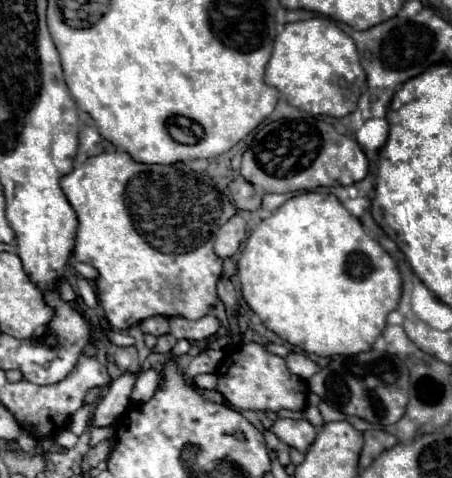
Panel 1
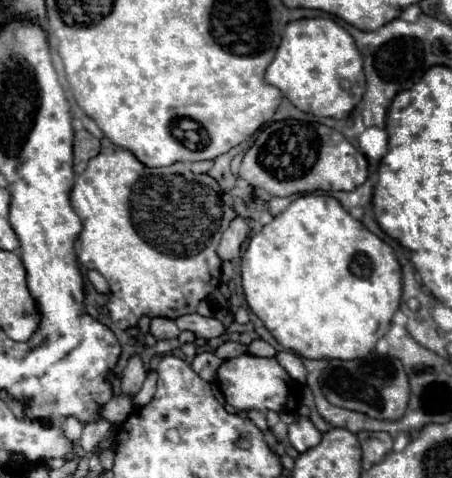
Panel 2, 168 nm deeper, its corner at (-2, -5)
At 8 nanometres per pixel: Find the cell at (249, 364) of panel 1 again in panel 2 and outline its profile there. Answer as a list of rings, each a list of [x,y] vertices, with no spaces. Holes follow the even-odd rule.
[[[244,353],[234,359],[226,359],[218,369],[218,383],[220,391],[228,405],[236,407],[238,411],[294,411],[298,407],[298,399],[290,397],[288,387],[288,373],[278,365],[276,359],[262,359],[250,353]]]

